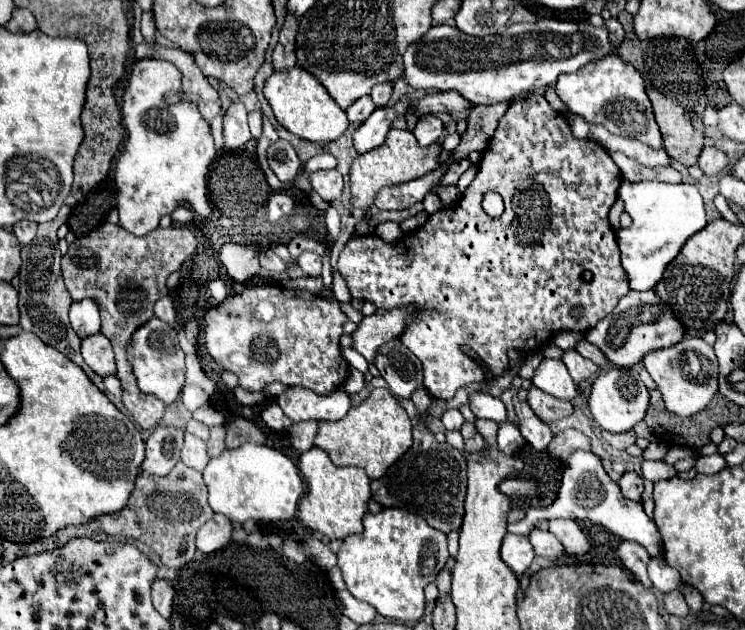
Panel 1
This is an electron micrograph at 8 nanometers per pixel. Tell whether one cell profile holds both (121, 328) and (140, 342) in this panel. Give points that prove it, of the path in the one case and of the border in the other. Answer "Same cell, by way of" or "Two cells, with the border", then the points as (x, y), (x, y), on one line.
Two cells, with the border (154, 317), (132, 333), (126, 345), (126, 355), (133, 374), (137, 379), (139, 390), (144, 395), (152, 394), (157, 396), (166, 405)

